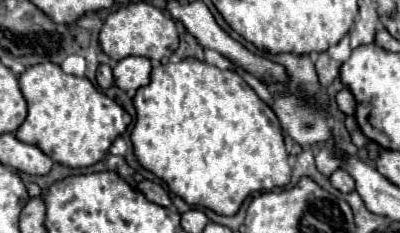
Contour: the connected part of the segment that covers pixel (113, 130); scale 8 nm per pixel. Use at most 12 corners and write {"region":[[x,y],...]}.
{"region":[[28,67],[16,137],[88,167],[130,123],[86,77]]}

